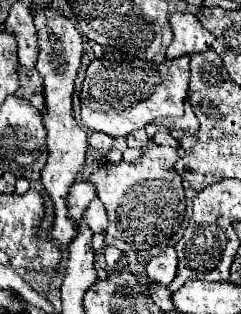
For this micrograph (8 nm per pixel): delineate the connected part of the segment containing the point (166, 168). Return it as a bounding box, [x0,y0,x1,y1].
[88,144,186,252]

